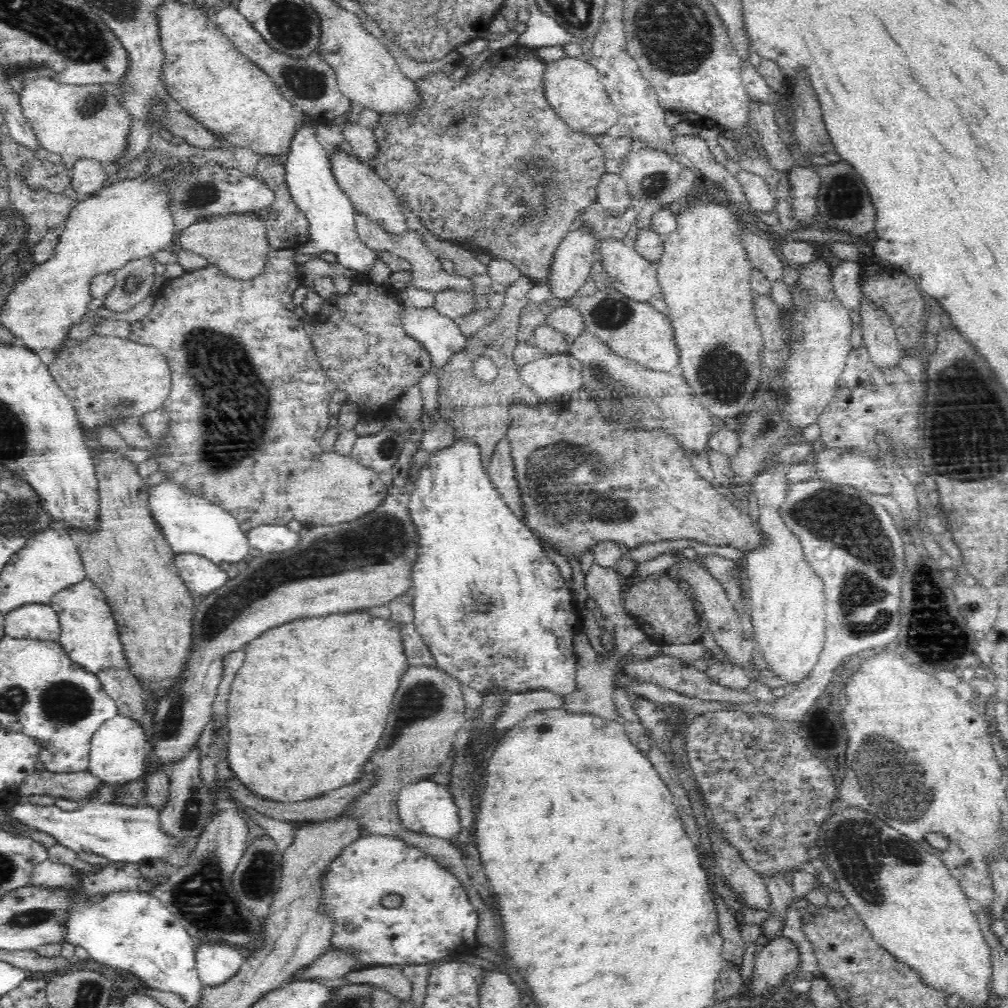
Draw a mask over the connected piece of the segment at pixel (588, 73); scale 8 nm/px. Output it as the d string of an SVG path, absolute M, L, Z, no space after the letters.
M566 56L562 60L545 64L542 73L545 99L555 113L575 131L596 136L616 126L618 111L602 84L601 75L594 63L584 57Z

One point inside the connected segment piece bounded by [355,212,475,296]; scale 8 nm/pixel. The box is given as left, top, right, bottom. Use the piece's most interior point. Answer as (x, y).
(428, 274)

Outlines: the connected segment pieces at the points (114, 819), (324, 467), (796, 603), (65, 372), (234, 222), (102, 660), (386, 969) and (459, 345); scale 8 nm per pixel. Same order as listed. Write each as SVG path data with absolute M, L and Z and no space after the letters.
M100 799L81 803L79 809L64 812L58 806L34 806L34 804L16 804L7 809L5 818L21 824L30 830L37 830L56 838L58 842L74 852L89 852L104 856L118 863L138 863L160 857L175 868L184 866L191 850L182 850L175 846L175 840L169 840L159 830L160 812L149 805L124 807L113 803L104 803Z
M334 450L322 454L316 466L306 470L288 486L287 503L293 519L307 527L337 525L360 518L373 511L388 496L378 475L378 472L362 466L351 455L342 456Z
M769 461L766 467L750 480L753 507L759 510L758 527L767 536L767 547L748 552L744 558L747 572L750 616L753 628L754 654L764 658L768 670L783 680L791 692L798 688L812 668L816 666L824 650L826 624L825 594L823 582L811 572L803 557L800 541L792 535L778 516L777 508L783 501L785 488L790 485L783 472L786 465Z
M92 334L80 345L67 346L47 365L64 395L74 405L86 436L98 440L100 432L90 432L98 426L111 426L112 420L142 419L162 408L170 397L172 377L168 360L156 346L134 342L118 335Z
M252 213L212 216L180 231L179 240L183 250L203 256L209 265L240 281L248 281L262 274L272 250L263 217Z
M86 578L64 590L59 590L49 604L58 613L61 624L59 643L70 659L94 673L110 667L127 668L116 619L105 594L95 582Z
M379 966L358 968L346 974L348 985L368 984L386 989L400 1000L410 999L413 988L408 977L399 969L399 966Z
M406 307L403 312L404 330L429 354L436 373L454 354L464 350L468 338L452 319L442 316L434 307Z

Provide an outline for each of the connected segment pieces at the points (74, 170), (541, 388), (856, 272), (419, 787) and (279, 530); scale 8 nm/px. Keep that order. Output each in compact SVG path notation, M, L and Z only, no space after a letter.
M81 158L71 168L69 178L71 184L81 199L97 194L104 188L104 182L108 177L104 164L90 158Z
M572 353L567 354L544 354L542 357L534 359L532 362L519 367L519 380L534 392L540 402L544 405L554 405L554 402L564 400L566 394L576 394L582 386L579 378L581 364L574 358Z
M831 260L834 270L832 270L831 282L833 291L838 301L840 301L846 308L857 310L862 300L862 281L861 281L861 264L859 262L852 262L852 260Z
M422 780L403 786L397 797L399 810L399 824L408 831L451 840L460 832L458 807L454 805L454 799L450 790L434 781Z
M260 525L245 532L249 548L256 548L260 554L290 550L298 544L297 532L287 525Z

